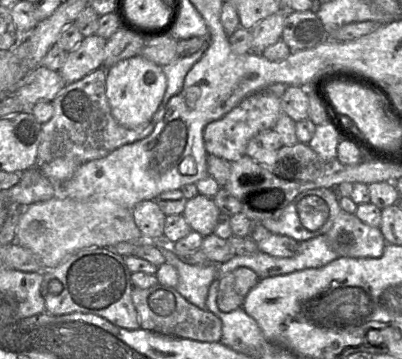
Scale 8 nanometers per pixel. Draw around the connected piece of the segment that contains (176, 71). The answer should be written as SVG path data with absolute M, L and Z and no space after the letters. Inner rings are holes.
M202 47L197 52L183 58L177 58L174 62L162 67L167 79L167 88L162 102L151 119L154 127L164 117L166 105L170 98L181 92L187 73L201 59L205 52L206 47Z

